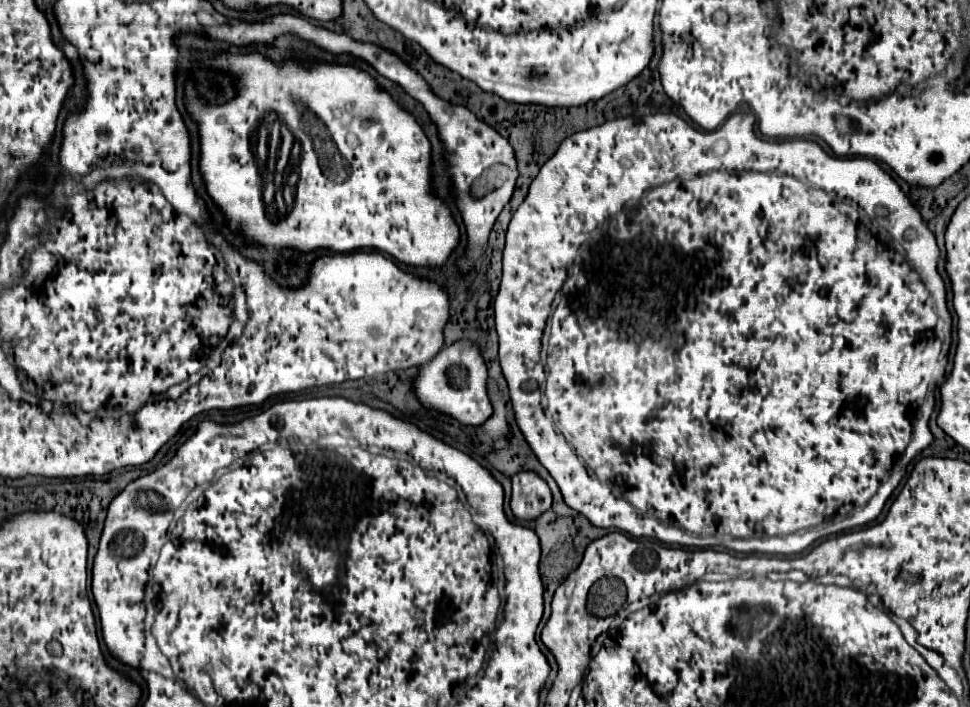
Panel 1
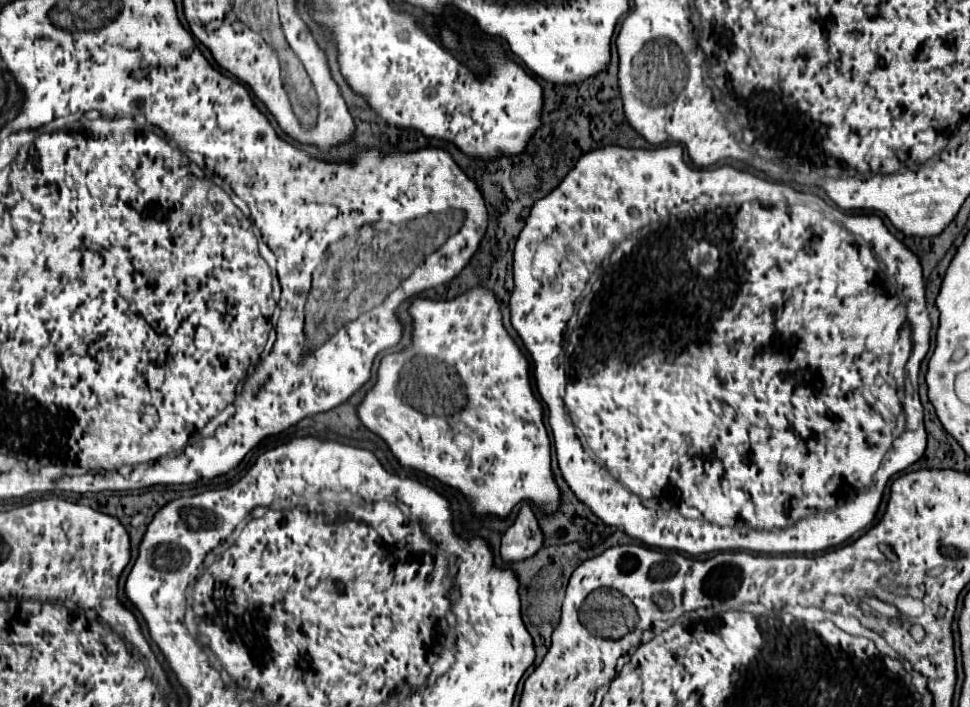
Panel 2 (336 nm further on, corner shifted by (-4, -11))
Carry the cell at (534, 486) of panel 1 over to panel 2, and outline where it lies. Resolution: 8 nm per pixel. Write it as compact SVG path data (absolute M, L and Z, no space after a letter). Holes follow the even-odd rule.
M523 505L515 523L505 531L501 539L501 557L505 561L521 561L535 555L543 547L543 531L531 509Z

